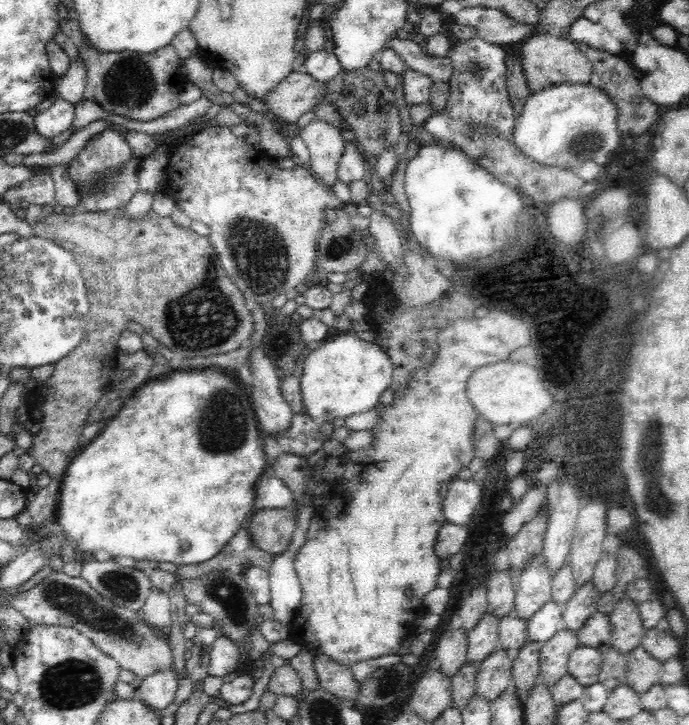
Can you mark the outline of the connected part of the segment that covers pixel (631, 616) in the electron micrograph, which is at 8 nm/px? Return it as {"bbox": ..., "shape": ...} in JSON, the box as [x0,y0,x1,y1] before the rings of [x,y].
{"bbox":[609,597,645,655],"shape":[[[627,597],[617,602],[609,615],[612,647],[627,655],[641,645],[645,629],[639,614],[639,605]]]}

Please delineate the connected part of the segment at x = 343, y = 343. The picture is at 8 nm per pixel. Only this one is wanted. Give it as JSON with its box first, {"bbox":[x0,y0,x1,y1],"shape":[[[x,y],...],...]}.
{"bbox":[300,329,394,422],"shape":[[[349,329],[340,330],[340,336],[332,336],[323,340],[318,349],[312,350],[303,362],[303,373],[300,379],[300,388],[304,401],[304,413],[310,415],[317,422],[330,422],[334,418],[345,418],[356,412],[366,412],[375,408],[388,391],[394,367],[390,355],[384,351],[382,345],[370,344],[360,340],[356,332]]]}

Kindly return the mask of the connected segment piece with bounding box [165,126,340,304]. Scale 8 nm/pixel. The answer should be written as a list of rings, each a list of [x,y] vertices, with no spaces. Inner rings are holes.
[[[224,126],[206,127],[202,132],[188,136],[170,149],[165,172],[166,192],[176,207],[184,209],[194,222],[198,220],[210,227],[212,247],[244,298],[264,304],[295,288],[312,272],[316,265],[317,238],[326,225],[324,206],[335,209],[340,206],[340,200],[332,185],[314,178],[304,164],[297,163],[291,170],[254,170],[258,168],[256,162],[252,162],[256,150],[246,142],[234,136],[230,127]]]

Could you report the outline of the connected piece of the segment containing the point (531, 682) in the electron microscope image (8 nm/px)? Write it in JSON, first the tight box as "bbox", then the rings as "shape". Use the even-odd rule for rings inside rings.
{"bbox":[512,641,540,702],"shape":[[[527,641],[520,650],[518,658],[513,662],[512,680],[515,683],[517,695],[524,702],[530,696],[532,688],[539,681],[540,649],[538,642]]]}

